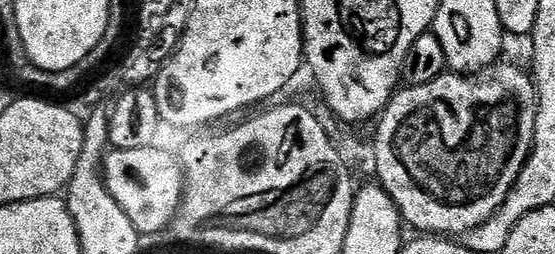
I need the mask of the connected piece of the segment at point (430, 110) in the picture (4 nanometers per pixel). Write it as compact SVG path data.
M496 62L490 68L483 69L478 74L444 74L433 82L425 82L425 86L403 86L396 91L378 117L379 129L375 132L375 172L379 187L384 188L389 198L397 206L399 215L402 216L404 225L416 228L419 234L434 234L440 238L459 238L464 232L472 232L474 228L480 228L486 220L500 206L517 182L521 170L531 153L533 146L533 130L537 126L537 114L539 113L539 95L535 89L535 82L530 71L518 68L515 64L503 64Z

